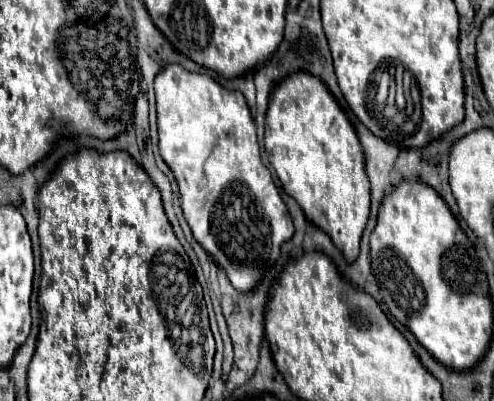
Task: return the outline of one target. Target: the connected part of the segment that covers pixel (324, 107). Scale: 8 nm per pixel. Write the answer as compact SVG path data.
M294 72L274 88L266 110L264 148L284 190L352 262L370 214L370 182L358 136L320 78Z

